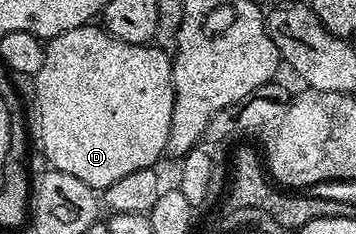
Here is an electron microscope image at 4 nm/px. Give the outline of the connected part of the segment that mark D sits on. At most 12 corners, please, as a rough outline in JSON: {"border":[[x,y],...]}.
{"border":[[68,30],[33,77],[32,140],[104,190],[166,152],[169,55]]}

